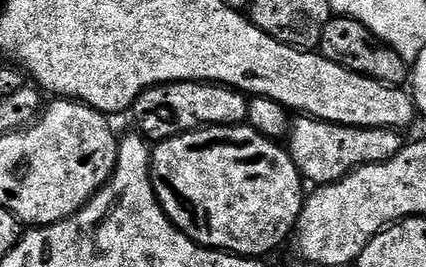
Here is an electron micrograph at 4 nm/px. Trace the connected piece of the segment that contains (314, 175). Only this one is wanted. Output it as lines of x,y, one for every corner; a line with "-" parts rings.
299,115
290,122
289,152
304,182
318,187
341,180
360,165
375,165
396,157
405,141
393,129
358,129
352,125
334,125
315,117

